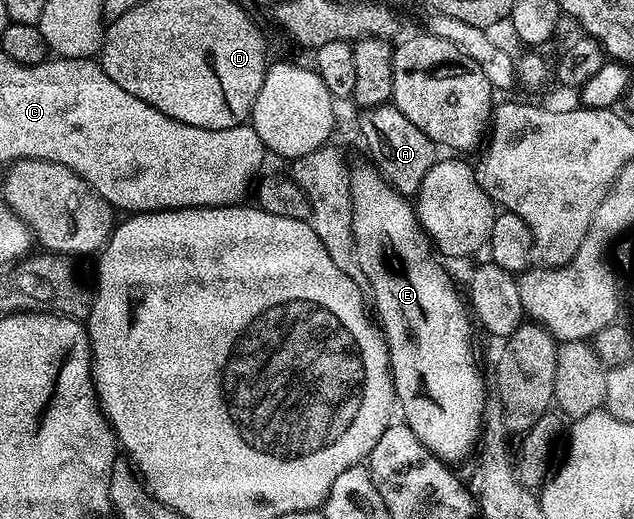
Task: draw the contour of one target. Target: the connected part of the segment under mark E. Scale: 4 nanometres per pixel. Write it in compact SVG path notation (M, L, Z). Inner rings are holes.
M375 168L353 169L351 175L356 255L362 272L366 272L366 278L370 280L371 301L376 301L374 314L390 351L392 388L396 391L399 409L404 409L403 421L430 453L449 464L456 464L477 443L486 401L484 382L476 371L476 358L468 343L469 311L462 298L460 303L451 276L436 263L434 247L421 227L413 203L396 191Z

